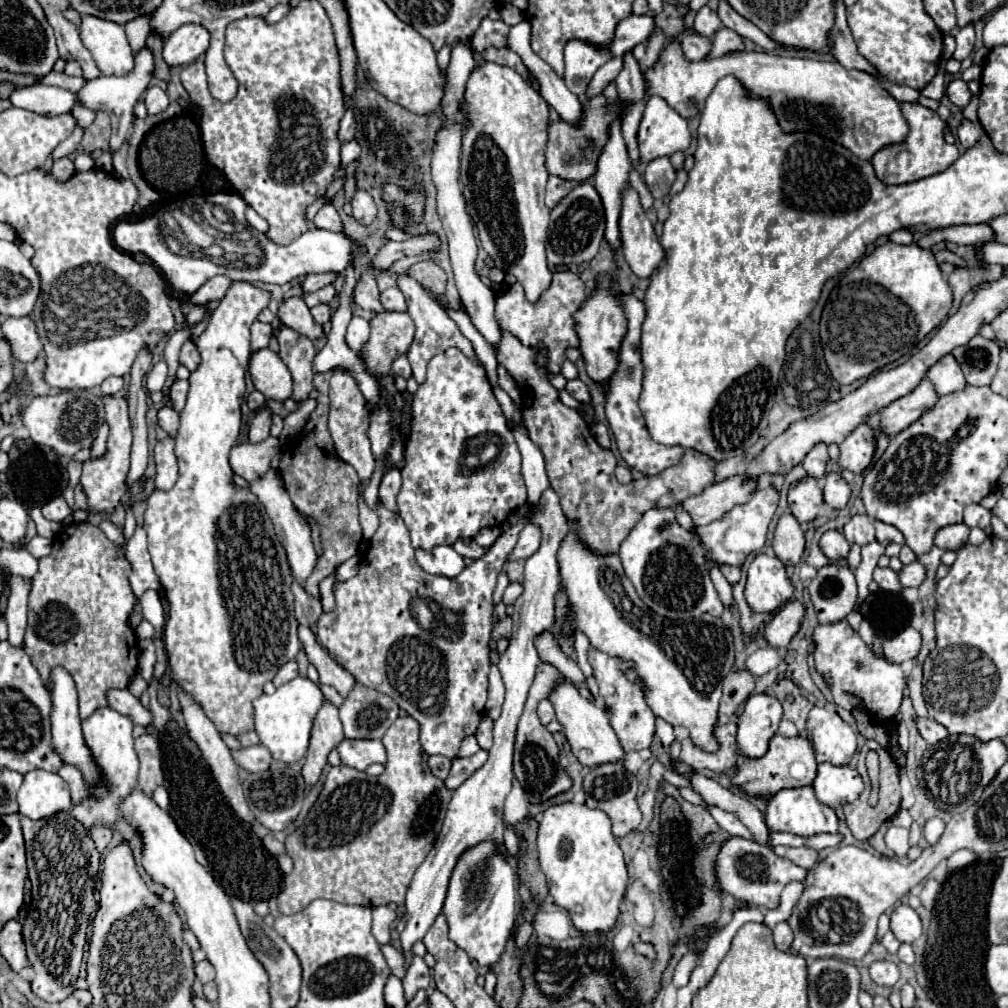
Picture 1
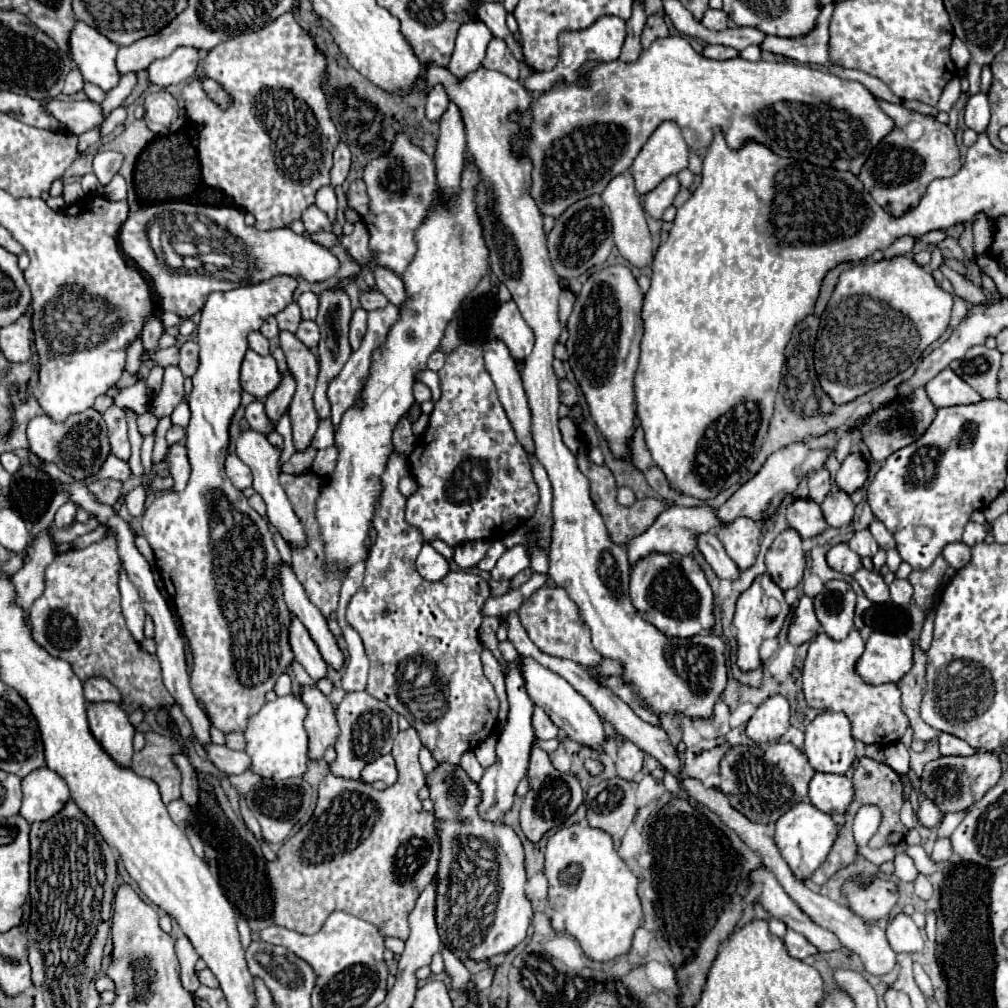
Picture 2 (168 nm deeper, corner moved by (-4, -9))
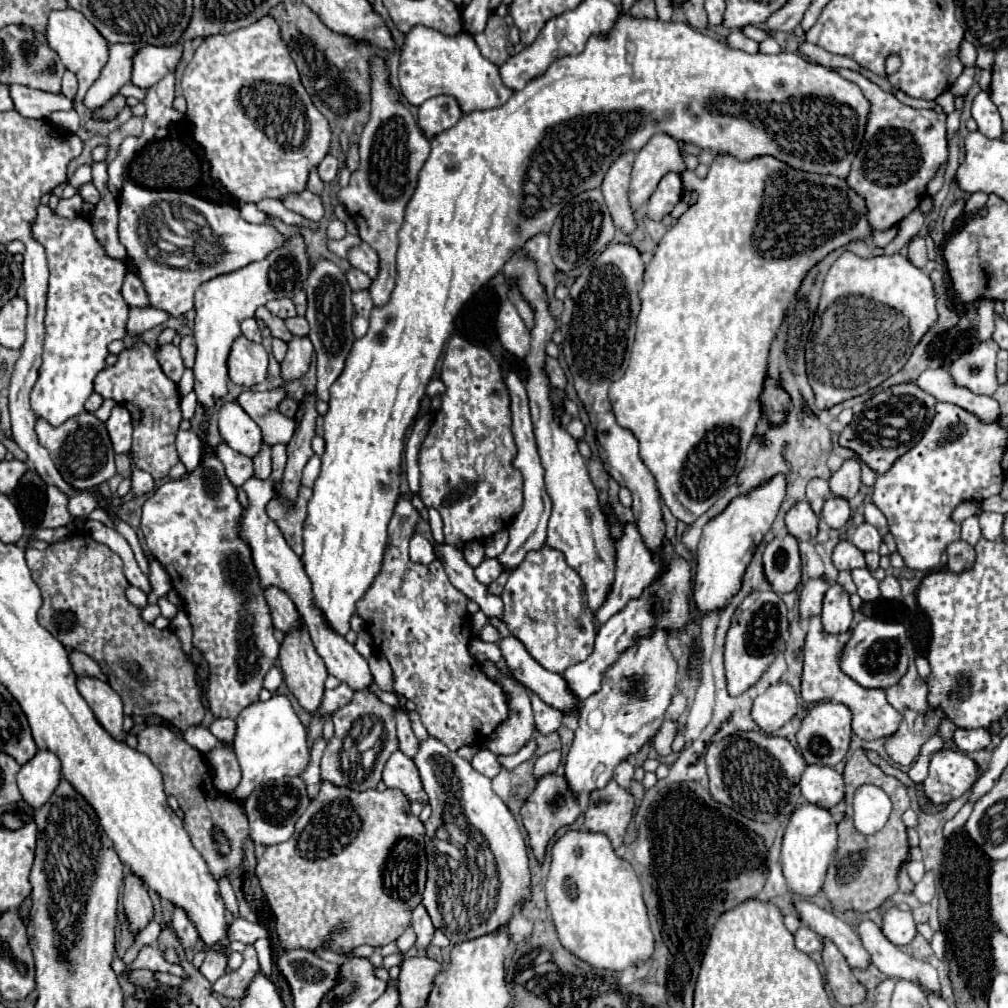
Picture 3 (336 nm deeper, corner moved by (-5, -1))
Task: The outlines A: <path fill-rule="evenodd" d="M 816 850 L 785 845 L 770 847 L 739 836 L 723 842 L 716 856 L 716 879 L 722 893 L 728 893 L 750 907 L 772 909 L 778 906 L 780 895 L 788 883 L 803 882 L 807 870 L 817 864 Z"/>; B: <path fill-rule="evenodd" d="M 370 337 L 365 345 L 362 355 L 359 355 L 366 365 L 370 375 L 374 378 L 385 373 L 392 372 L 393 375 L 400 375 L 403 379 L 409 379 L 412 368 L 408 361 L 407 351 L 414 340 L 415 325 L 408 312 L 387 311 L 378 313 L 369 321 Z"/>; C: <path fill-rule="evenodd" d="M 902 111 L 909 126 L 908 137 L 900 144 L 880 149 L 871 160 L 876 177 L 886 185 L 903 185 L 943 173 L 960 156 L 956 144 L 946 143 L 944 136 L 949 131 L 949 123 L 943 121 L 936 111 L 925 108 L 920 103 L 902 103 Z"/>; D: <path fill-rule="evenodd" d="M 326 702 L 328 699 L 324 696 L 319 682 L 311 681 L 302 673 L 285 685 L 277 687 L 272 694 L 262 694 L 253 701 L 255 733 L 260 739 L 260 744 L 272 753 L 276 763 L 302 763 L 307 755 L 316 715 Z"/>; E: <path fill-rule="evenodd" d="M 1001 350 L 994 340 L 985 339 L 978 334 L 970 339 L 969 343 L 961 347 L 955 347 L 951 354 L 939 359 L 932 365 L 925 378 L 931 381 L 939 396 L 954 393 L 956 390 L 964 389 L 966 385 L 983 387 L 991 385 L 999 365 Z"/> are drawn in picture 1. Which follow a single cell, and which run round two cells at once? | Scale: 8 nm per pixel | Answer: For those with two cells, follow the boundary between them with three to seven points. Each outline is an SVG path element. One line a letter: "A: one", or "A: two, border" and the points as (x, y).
A: two, border (773, 848), (777, 854), (789, 858), (806, 870)
B: two, border (406, 354), (398, 353), (391, 360), (389, 367), (391, 371)
C: one
D: one
E: two, border (951, 353), (960, 368), (967, 383)

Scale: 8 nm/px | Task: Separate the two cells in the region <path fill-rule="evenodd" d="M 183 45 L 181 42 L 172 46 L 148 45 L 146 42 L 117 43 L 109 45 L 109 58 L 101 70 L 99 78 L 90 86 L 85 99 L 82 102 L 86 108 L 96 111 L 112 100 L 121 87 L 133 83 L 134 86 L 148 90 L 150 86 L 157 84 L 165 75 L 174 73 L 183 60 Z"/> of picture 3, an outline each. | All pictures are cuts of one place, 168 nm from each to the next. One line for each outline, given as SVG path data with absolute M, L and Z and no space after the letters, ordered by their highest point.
M132 42L109 45L109 58L99 78L90 86L82 100L86 108L95 112L118 95L123 85L131 83L134 54L144 46L148 44Z
M181 42L172 46L148 45L138 50L133 58L133 75L131 83L138 88L148 90L165 75L174 73L183 60Z

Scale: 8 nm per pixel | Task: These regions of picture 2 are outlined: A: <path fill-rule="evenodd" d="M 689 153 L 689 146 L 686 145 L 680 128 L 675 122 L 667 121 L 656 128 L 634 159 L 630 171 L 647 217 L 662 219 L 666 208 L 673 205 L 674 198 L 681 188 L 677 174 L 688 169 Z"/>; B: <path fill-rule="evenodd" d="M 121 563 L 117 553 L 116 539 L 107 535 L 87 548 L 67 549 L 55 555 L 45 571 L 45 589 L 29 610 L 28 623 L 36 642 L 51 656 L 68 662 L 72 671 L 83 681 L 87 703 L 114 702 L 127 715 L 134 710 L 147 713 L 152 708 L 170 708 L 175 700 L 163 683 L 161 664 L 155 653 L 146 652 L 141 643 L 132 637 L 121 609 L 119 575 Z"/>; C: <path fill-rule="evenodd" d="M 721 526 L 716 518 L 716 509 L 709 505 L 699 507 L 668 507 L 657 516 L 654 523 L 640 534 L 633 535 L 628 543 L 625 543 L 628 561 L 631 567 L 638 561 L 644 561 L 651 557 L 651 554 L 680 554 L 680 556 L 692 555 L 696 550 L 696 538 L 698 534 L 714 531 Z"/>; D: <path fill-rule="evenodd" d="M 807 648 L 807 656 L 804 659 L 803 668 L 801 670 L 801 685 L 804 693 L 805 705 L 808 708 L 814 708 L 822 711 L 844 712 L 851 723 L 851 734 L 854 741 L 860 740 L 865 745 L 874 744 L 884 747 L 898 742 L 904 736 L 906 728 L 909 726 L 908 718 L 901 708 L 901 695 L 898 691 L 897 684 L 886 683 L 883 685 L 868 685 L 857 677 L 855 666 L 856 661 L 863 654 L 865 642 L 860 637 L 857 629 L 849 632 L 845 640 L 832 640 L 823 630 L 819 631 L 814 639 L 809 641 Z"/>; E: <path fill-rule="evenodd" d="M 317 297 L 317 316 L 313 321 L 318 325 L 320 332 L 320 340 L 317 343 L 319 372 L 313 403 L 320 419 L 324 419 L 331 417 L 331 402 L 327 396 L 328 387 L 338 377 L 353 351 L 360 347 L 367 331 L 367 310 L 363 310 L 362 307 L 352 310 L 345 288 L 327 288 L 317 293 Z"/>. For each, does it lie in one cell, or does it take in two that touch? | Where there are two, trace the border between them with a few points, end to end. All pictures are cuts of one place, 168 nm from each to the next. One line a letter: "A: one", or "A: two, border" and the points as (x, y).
A: two, border (676, 175), (668, 175), (642, 198)
B: two, border (83, 681), (87, 677), (94, 675), (105, 677), (118, 690), (120, 695), (119, 703)
C: one
D: one
E: two, border (353, 310), (348, 326), (349, 345), (353, 350)

